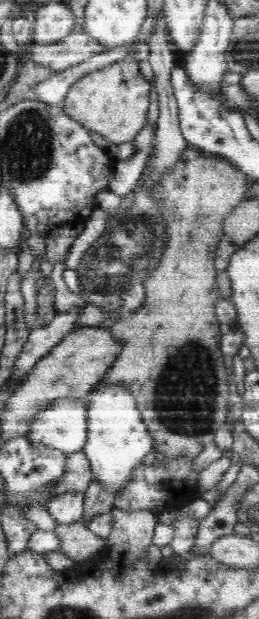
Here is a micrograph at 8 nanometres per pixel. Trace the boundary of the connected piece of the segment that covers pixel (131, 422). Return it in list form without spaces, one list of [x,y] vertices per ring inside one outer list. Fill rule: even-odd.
[[[120,383],[97,387],[95,391],[90,392],[87,403],[87,441],[82,450],[89,460],[93,481],[97,480],[101,487],[113,491],[117,497],[138,463],[143,462],[143,457],[153,450],[153,438],[145,426],[135,396]]]

